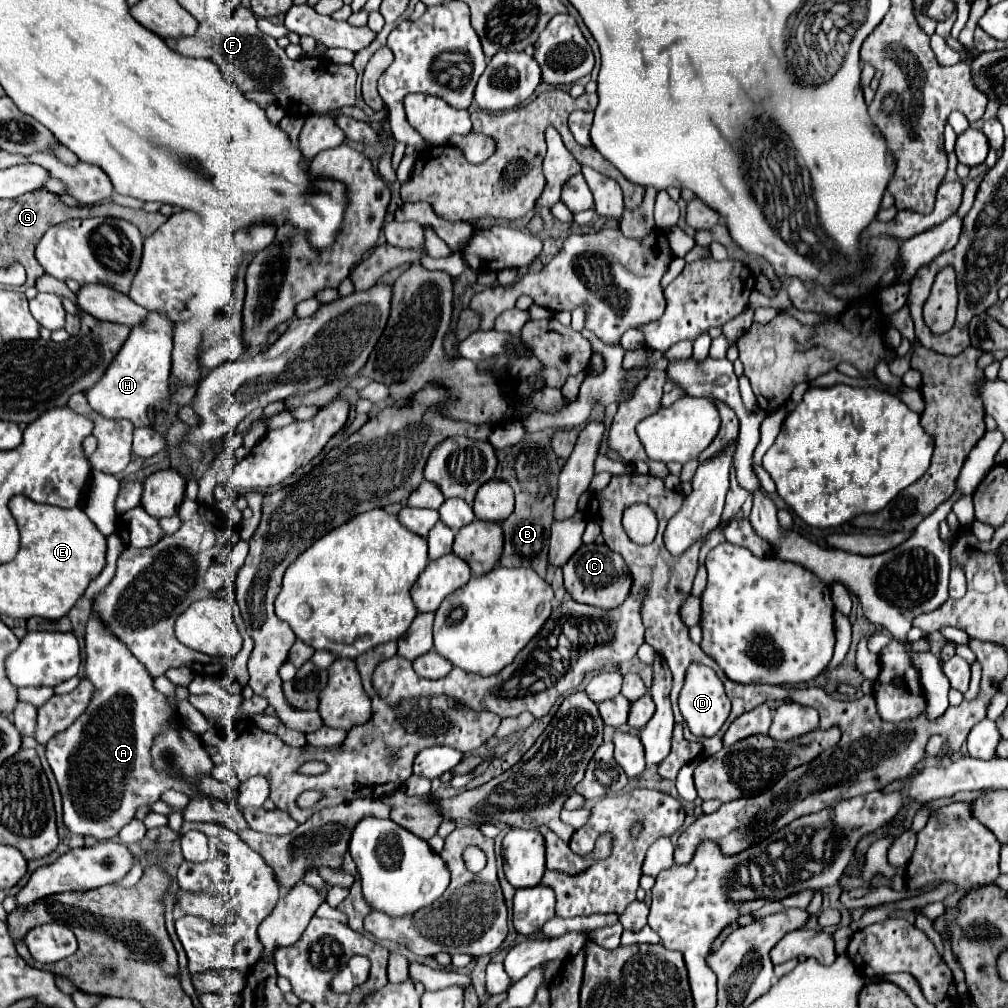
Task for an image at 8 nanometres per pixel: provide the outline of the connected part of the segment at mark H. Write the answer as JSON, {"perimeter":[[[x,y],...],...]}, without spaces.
{"perimeter":[[[150,313],[142,325],[132,327],[130,337],[118,351],[118,357],[106,369],[104,377],[86,391],[92,409],[110,419],[130,419],[134,427],[146,427],[148,407],[164,409],[168,399],[168,377],[172,369],[172,321],[164,313]]]}

